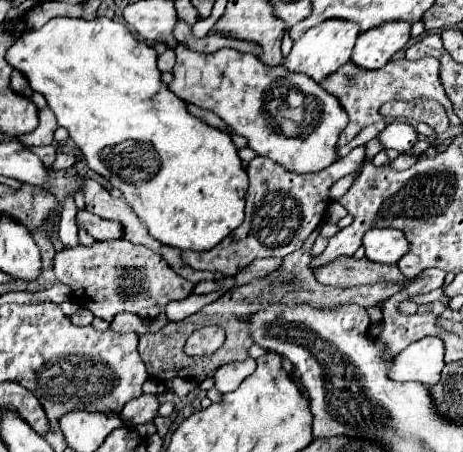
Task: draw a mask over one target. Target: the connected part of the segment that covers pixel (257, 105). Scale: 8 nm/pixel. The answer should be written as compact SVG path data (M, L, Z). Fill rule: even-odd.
M177 46L175 50L177 62L173 66L173 82L169 90L199 108L215 112L221 120L225 120L233 132L247 138L247 146L255 150L259 156L267 156L293 172L319 172L339 160L337 156L337 138L341 130L347 126L347 114L341 108L339 100L325 92L317 82L313 82L305 74L291 74L283 66L269 68L261 60L255 60L253 54L245 54L233 48L217 50L215 54L203 56L185 46ZM287 88L295 88L305 96L313 96L321 106L321 122L307 136L283 136L269 122L273 120L279 106L283 106Z

